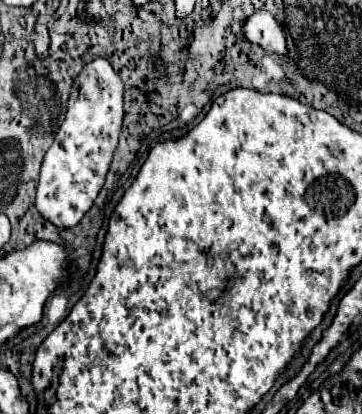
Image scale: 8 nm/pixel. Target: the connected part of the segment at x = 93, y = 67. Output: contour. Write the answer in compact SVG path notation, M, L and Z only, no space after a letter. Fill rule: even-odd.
M107 58L85 64L73 80L65 120L41 166L35 206L57 228L73 228L93 206L109 170L123 124L123 82Z

